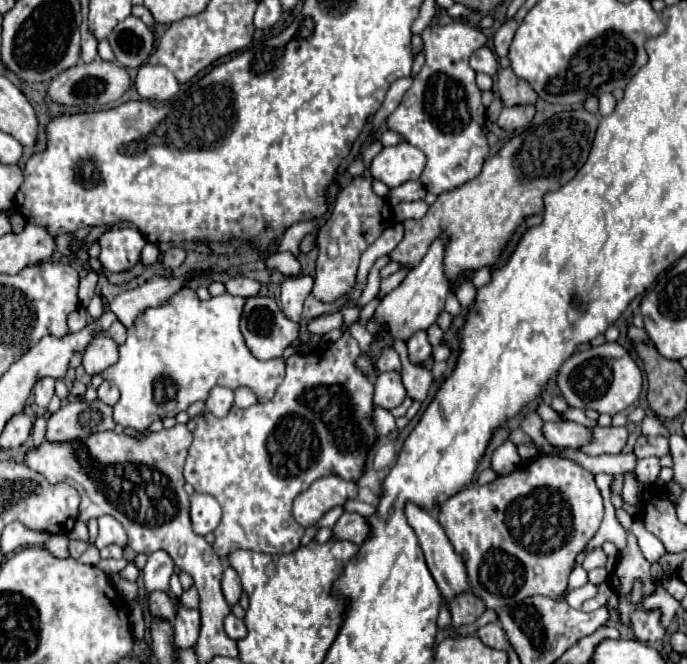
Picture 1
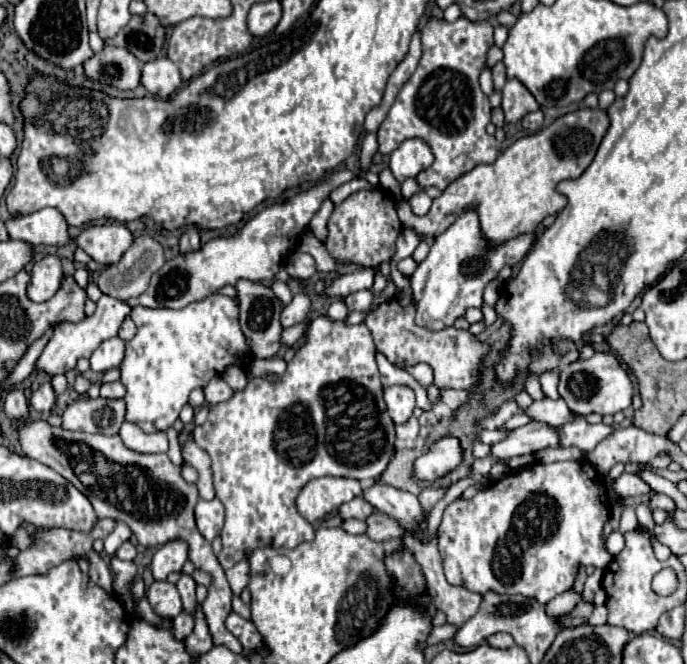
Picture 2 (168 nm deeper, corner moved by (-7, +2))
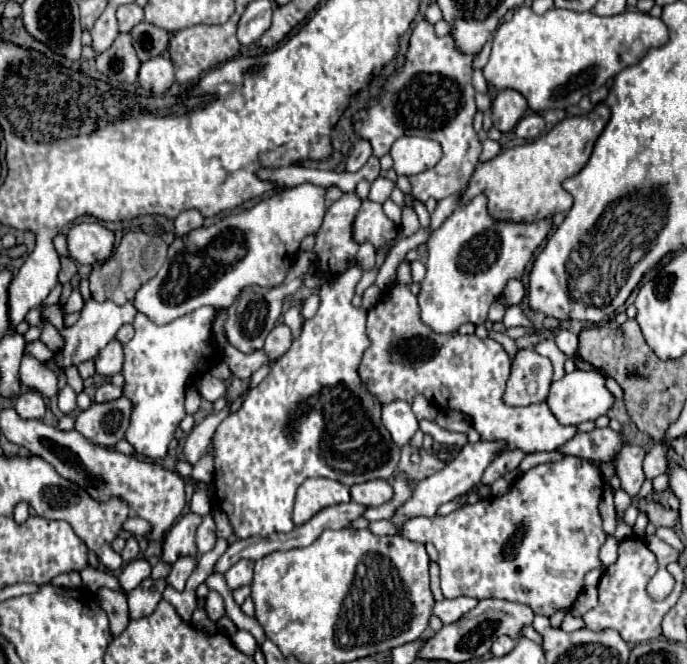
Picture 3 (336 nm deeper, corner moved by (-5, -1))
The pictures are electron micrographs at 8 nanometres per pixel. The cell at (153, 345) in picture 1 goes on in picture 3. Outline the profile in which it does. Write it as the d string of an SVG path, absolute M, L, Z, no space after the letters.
M200 307L184 317L178 317L166 325L154 325L144 313L138 313L134 319L134 329L136 335L124 345L124 395L132 401L132 417L130 417L130 427L126 431L126 439L134 445L136 453L142 453L152 459L160 459L168 451L168 443L174 439L174 431L178 423L184 419L184 395L186 387L196 375L196 371L206 373L208 367L214 367L218 359L222 359L220 351L216 349L212 341L212 325L216 319L216 309L214 307Z

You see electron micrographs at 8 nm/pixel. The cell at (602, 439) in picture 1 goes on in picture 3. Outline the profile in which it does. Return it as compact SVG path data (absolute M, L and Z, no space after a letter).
M400 263L396 283L384 291L382 299L378 301L376 307L368 311L368 337L370 337L370 347L364 351L362 363L360 363L360 377L368 391L380 401L380 403L390 403L396 399L412 401L414 395L422 393L430 403L436 407L442 407L440 411L460 411L466 417L472 419L474 429L480 433L482 441L494 441L494 439L504 439L508 441L508 447L522 449L524 453L534 453L534 451L554 451L560 449L568 439L572 439L578 433L578 427L564 427L558 423L558 419L552 415L546 403L536 403L530 407L508 407L502 403L502 393L508 381L508 371L510 371L510 359L502 345L490 337L480 339L476 335L460 335L460 333L450 333L450 335L438 335L434 333L428 325L420 321L418 313L418 301L416 297L408 291L408 283L412 281L410 277L410 265Z

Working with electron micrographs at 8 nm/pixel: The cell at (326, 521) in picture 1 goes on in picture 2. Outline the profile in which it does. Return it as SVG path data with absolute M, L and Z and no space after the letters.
M360 496L350 500L350 504L342 504L342 508L338 508L340 516L342 518L358 518L358 520L366 520L372 512L374 512L374 506L368 504L366 500L362 500Z

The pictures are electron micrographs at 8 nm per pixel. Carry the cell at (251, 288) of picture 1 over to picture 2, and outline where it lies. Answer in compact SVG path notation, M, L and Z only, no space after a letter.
M274 282L274 284L272 284L272 290L274 290L274 294L276 294L286 306L292 302L292 292L290 292L290 288L288 288L284 282Z

